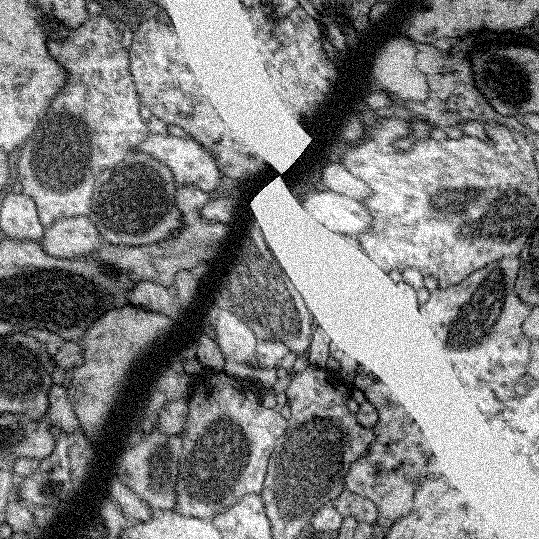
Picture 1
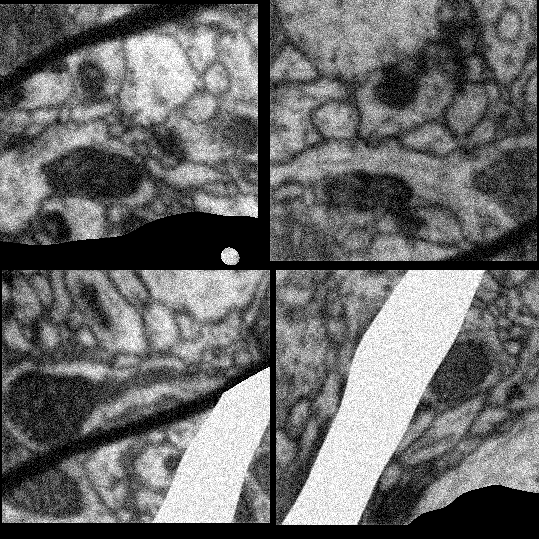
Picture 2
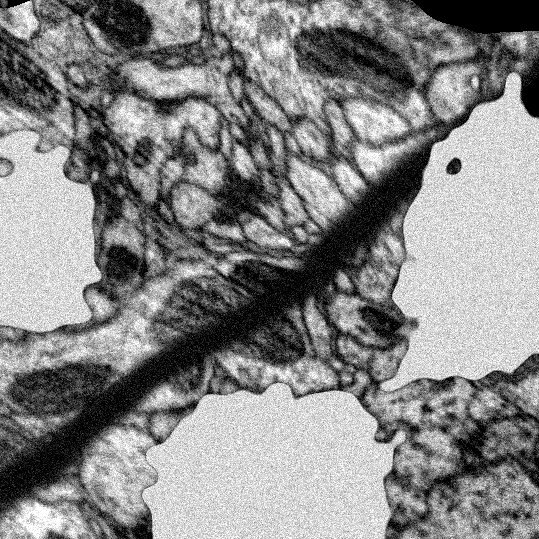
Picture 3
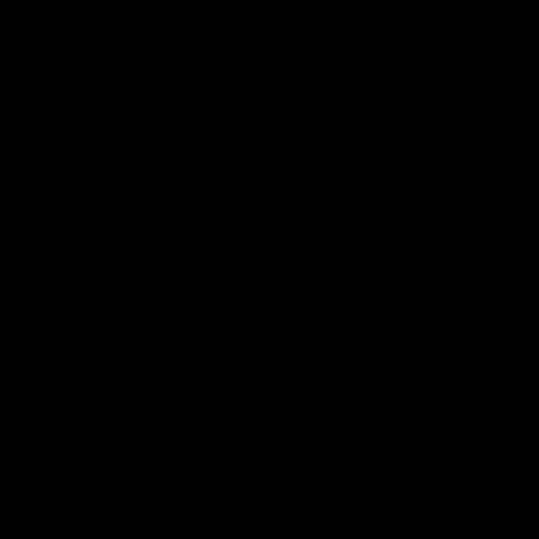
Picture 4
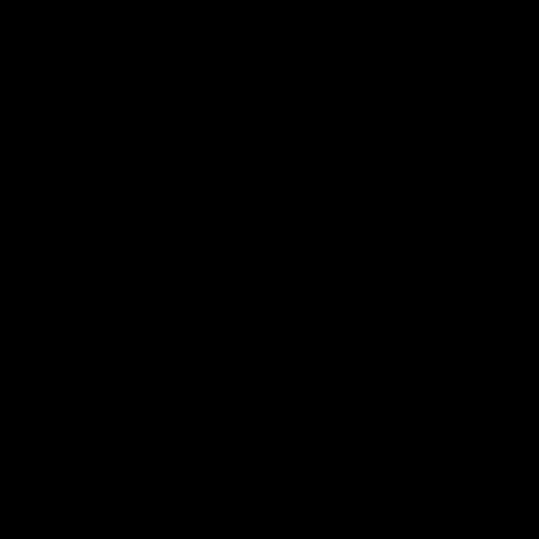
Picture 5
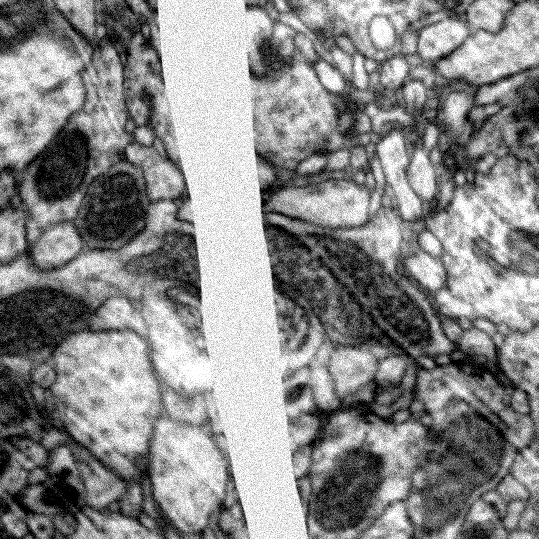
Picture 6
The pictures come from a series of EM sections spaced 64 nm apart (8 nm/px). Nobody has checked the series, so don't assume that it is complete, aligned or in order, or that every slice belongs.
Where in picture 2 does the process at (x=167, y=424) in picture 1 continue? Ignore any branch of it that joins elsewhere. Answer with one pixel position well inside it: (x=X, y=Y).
(x=216, y=79)

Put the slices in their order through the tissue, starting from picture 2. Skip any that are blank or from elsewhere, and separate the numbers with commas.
2, 3, 6, 1

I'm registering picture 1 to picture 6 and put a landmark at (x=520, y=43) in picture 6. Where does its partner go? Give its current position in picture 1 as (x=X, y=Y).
(x=473, y=8)

